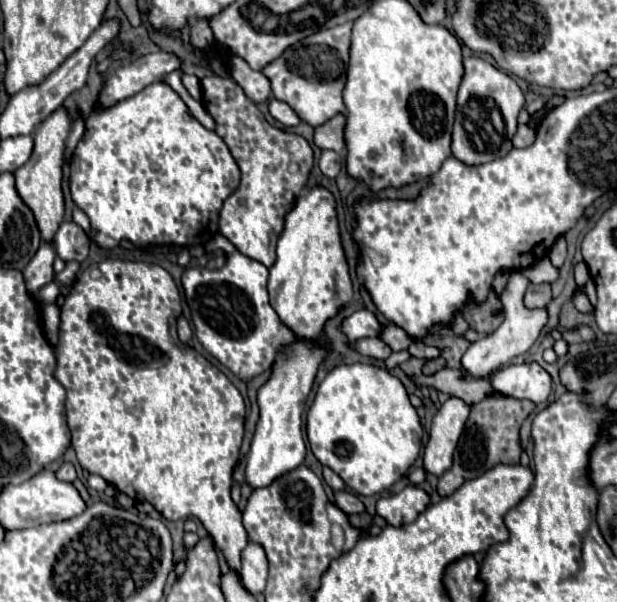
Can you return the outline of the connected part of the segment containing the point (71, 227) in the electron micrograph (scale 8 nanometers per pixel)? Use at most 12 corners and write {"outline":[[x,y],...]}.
{"outline":[[60,224],[54,236],[64,262],[84,262],[90,240],[78,224]]}

